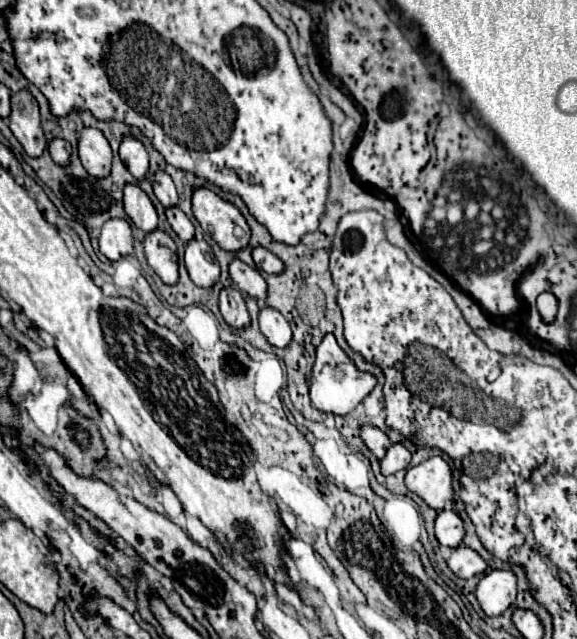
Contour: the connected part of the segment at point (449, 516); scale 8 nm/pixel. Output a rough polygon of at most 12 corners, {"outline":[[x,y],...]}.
{"outline":[[441,510],[435,538],[441,546],[463,542],[463,522],[455,510]]}

